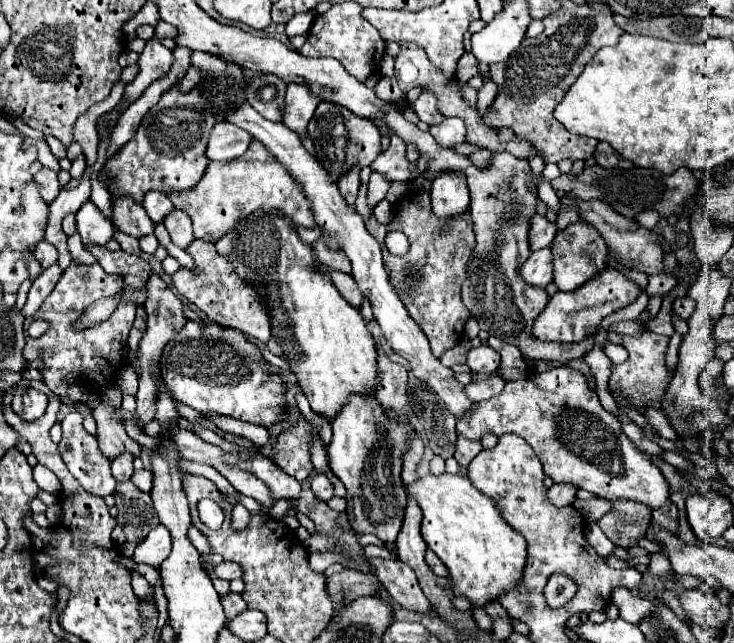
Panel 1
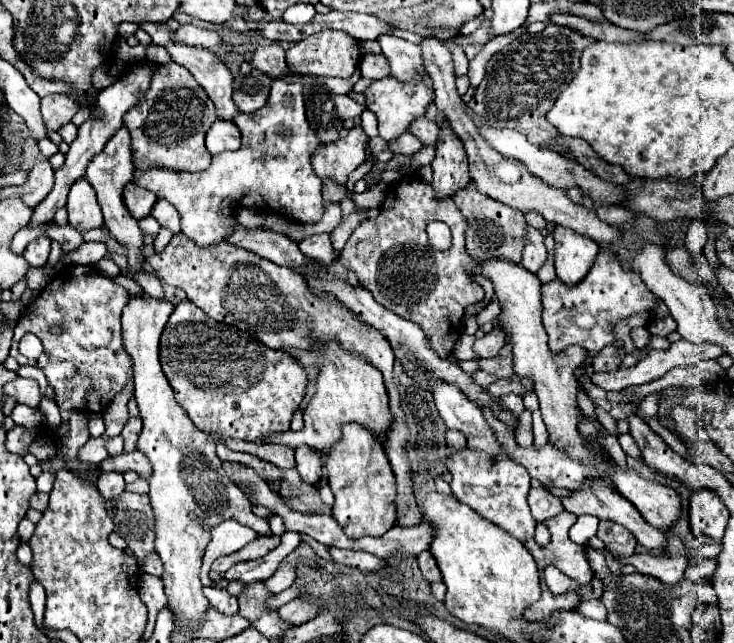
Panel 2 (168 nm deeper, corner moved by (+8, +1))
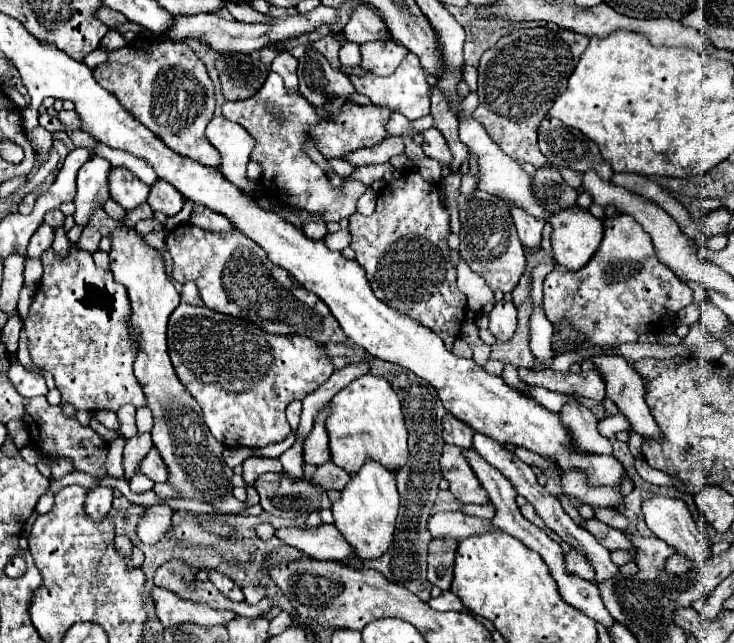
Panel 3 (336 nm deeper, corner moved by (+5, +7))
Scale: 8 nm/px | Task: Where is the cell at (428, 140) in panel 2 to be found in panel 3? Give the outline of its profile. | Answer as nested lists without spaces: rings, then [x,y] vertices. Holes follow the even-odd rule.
[[[429,128],[421,136],[423,136],[423,144],[421,144],[423,152],[429,158],[439,160],[443,164],[443,168],[447,168],[449,162],[451,162],[451,152],[449,152],[449,146],[447,146],[443,134],[437,128]]]

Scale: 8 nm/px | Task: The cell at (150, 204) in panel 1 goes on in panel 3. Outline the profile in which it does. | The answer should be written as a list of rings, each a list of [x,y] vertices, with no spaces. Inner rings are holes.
[[[113,168],[109,174],[109,192],[111,198],[125,210],[133,210],[135,206],[147,202],[151,188],[145,182],[139,182],[139,178],[135,178],[135,174],[127,168]]]

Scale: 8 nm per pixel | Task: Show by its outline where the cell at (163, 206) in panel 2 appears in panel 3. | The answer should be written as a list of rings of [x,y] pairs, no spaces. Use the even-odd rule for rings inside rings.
[[[157,180],[151,186],[151,194],[149,194],[147,204],[155,212],[163,212],[165,216],[175,216],[183,208],[183,196],[169,182]]]

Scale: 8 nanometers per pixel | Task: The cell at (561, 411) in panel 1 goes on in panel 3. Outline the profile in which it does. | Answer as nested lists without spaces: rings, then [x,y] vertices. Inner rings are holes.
[[[653,494],[649,498],[643,500],[641,504],[643,508],[643,516],[645,516],[645,522],[649,526],[649,530],[665,540],[669,546],[673,546],[679,554],[683,556],[689,556],[691,560],[695,560],[697,566],[701,566],[709,556],[711,556],[711,544],[707,542],[707,538],[697,530],[693,518],[691,518],[691,512],[687,508],[687,504],[683,500],[677,500],[677,498],[669,498],[669,496],[661,496],[661,494]]]

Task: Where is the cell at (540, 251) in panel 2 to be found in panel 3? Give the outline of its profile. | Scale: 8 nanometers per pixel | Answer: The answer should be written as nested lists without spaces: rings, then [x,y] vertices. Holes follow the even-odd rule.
[[[507,202],[511,208],[511,216],[515,222],[515,228],[519,232],[519,240],[521,244],[529,250],[535,252],[541,248],[541,230],[543,230],[543,220],[537,220],[533,216],[529,216],[525,210],[513,206],[511,202]]]

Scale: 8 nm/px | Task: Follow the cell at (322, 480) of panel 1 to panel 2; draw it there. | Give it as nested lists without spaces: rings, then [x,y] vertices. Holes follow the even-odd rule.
[[[300,446],[296,450],[296,468],[298,474],[302,476],[302,480],[306,484],[316,484],[322,476],[322,458],[318,454],[318,450],[310,448],[310,446]]]

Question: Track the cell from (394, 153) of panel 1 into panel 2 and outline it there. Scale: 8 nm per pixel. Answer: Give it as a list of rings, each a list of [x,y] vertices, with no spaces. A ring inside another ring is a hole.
[[[420,68],[416,74],[418,74],[418,78],[412,80],[412,82],[398,82],[392,76],[382,78],[382,80],[374,80],[368,86],[368,90],[364,92],[364,96],[366,96],[366,108],[372,110],[378,116],[378,130],[380,130],[380,136],[384,140],[392,140],[398,134],[404,134],[410,128],[410,124],[416,118],[424,116],[426,108],[434,102],[432,80],[428,78],[426,70]]]

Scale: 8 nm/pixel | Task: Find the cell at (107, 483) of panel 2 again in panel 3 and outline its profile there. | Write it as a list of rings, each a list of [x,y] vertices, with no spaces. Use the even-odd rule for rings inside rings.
[[[97,486],[97,488],[89,490],[87,502],[85,502],[85,510],[87,510],[87,514],[91,518],[101,520],[111,510],[111,504],[113,504],[113,488]]]

